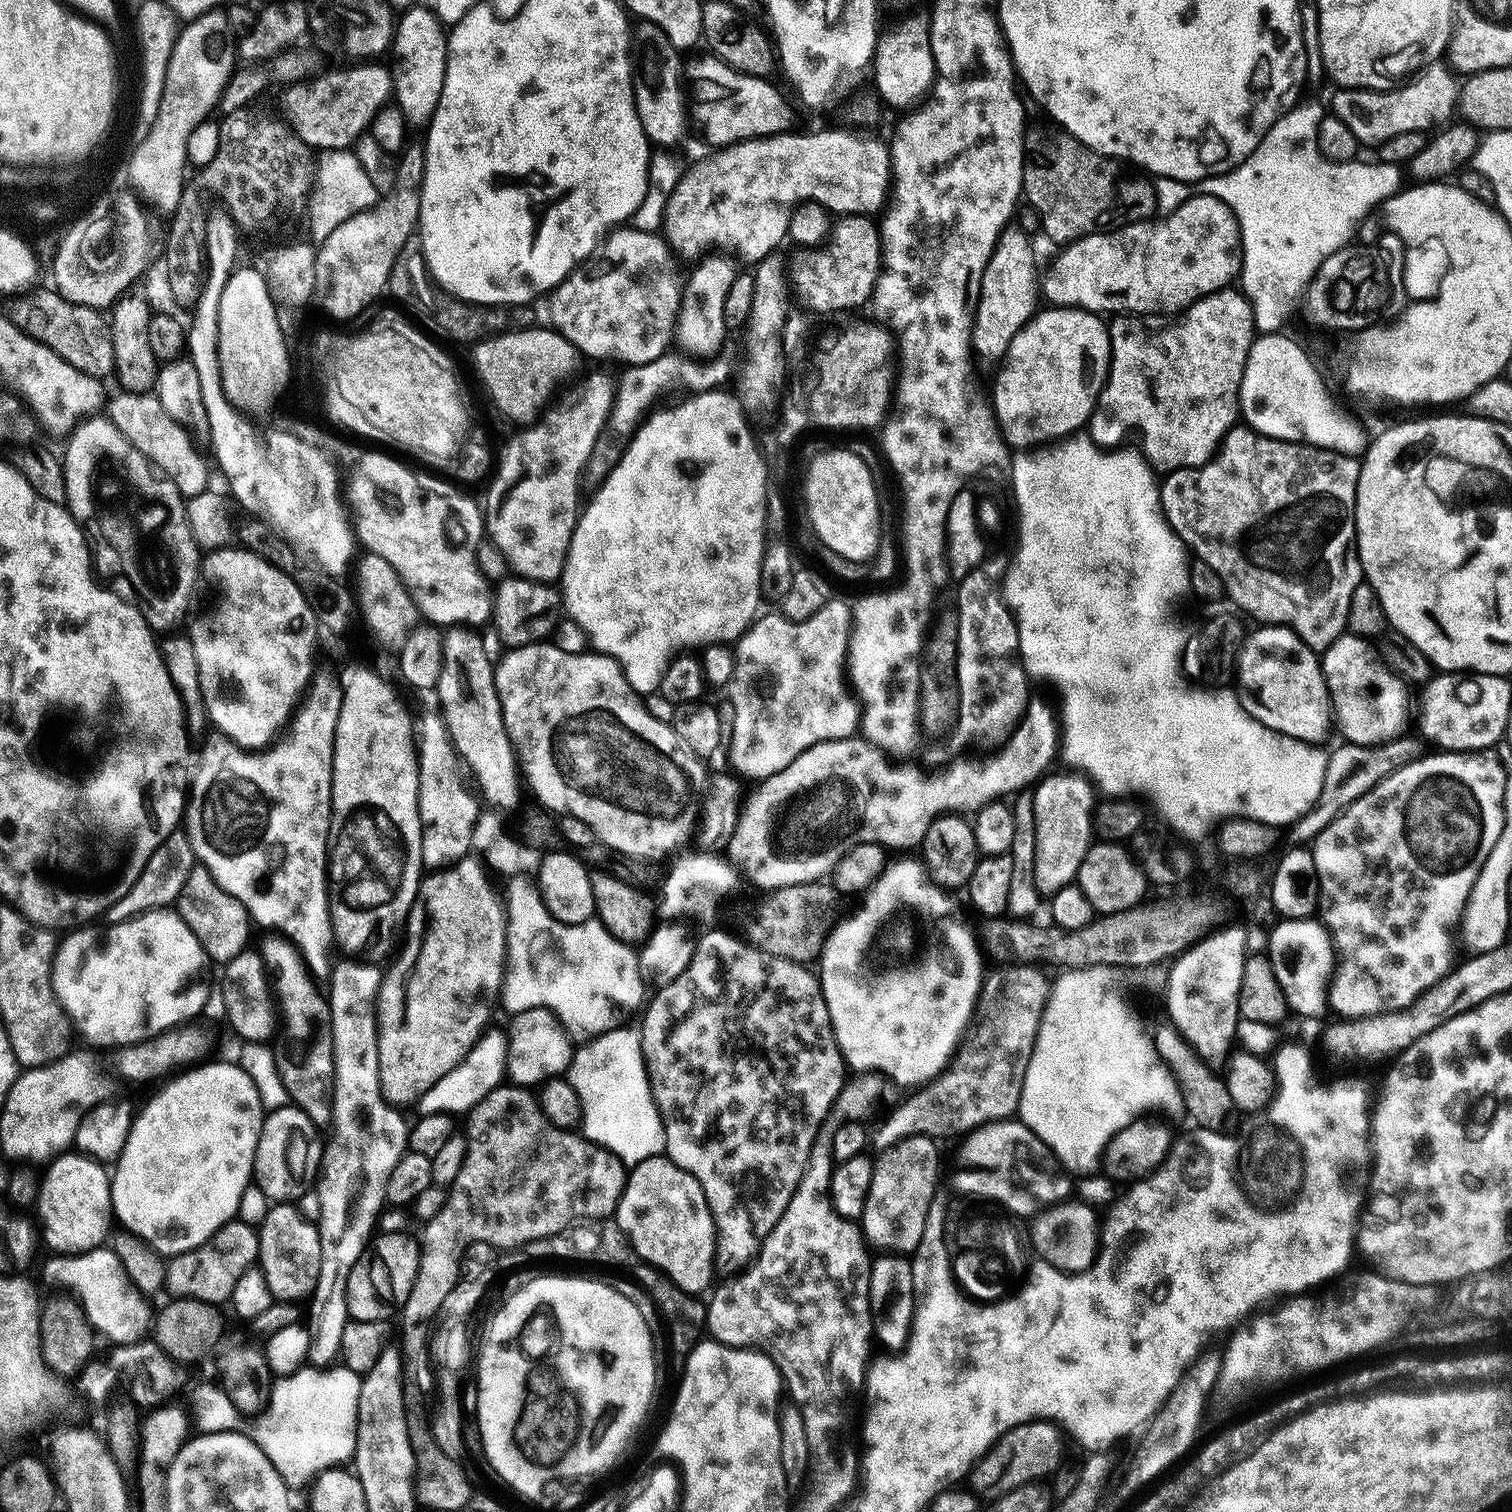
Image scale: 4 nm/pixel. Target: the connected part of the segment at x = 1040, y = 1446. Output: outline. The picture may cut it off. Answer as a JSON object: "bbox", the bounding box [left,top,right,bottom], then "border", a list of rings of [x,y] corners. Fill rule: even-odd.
{"bbox":[971,1420,1065,1498],"border":[[[1028,1420],[1025,1424],[1015,1424],[1001,1435],[983,1459],[972,1465],[971,1491],[980,1498],[999,1498],[1023,1484],[1035,1484],[1043,1481],[1043,1476],[1044,1479],[1051,1477],[1065,1463],[1064,1440],[1065,1433],[1050,1420]]]}

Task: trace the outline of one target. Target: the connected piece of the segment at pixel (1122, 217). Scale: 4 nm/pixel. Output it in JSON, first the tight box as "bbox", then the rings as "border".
{"bbox":[1022,127,1156,246],"border":[[[1029,127],[1024,133],[1022,192],[1040,216],[1043,235],[1048,235],[1056,246],[1067,246],[1101,230],[1136,224],[1156,212],[1156,186],[1147,175],[1086,147],[1063,128],[1051,127]]]}

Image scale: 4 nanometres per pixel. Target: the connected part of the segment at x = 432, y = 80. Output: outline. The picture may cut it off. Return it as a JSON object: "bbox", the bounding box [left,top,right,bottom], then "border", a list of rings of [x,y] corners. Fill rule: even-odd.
{"bbox":[390,6,448,125],"border":[[[413,6],[403,13],[396,22],[396,36],[390,49],[390,71],[392,73],[392,91],[395,107],[404,114],[409,125],[427,125],[434,110],[438,106],[438,98],[442,98],[442,86],[446,78],[446,62],[448,61],[448,32],[436,13],[428,8]]]}

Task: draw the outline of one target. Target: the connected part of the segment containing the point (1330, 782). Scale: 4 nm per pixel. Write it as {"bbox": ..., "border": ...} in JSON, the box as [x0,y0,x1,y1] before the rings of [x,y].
{"bbox":[1287,734,1422,846],"border":[[[1404,734],[1399,738],[1386,740],[1382,744],[1340,742],[1336,749],[1331,749],[1326,762],[1326,778],[1322,778],[1322,790],[1311,810],[1299,816],[1287,829],[1289,840],[1287,843],[1292,846],[1304,846],[1315,841],[1316,835],[1326,830],[1326,826],[1335,816],[1339,816],[1358,798],[1362,798],[1362,794],[1366,794],[1375,784],[1382,782],[1390,774],[1419,760],[1422,755],[1421,741],[1413,736]]]}

